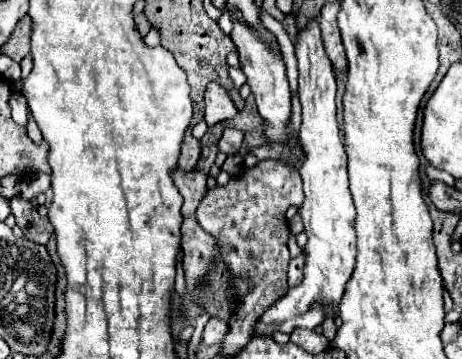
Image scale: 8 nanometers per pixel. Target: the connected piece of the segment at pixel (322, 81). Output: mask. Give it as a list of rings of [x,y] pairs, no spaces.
[[[311,23],[309,27],[299,31],[295,55],[299,59],[299,99],[303,107],[299,145],[305,155],[305,161],[299,167],[299,173],[303,177],[305,203],[301,205],[299,213],[303,217],[305,233],[309,237],[305,245],[305,279],[301,285],[291,287],[287,295],[283,295],[273,307],[269,307],[261,315],[261,319],[257,319],[253,337],[273,335],[275,331],[291,333],[297,327],[315,329],[327,315],[323,303],[331,301],[335,307],[339,305],[345,283],[349,281],[355,267],[355,205],[349,193],[347,155],[335,121],[335,75],[325,55],[317,23]]]

